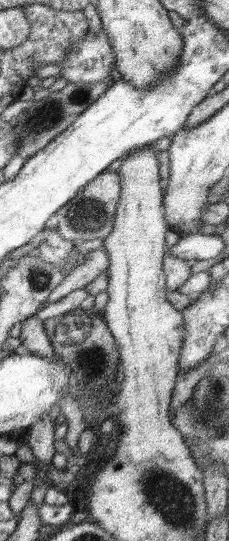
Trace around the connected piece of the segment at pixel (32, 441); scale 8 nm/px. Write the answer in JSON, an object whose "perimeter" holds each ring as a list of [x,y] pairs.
{"perimeter":[[[43,413],[41,418],[29,427],[29,441],[26,444],[32,448],[37,460],[49,464],[56,453],[53,447],[55,440],[54,421],[49,413]]]}

